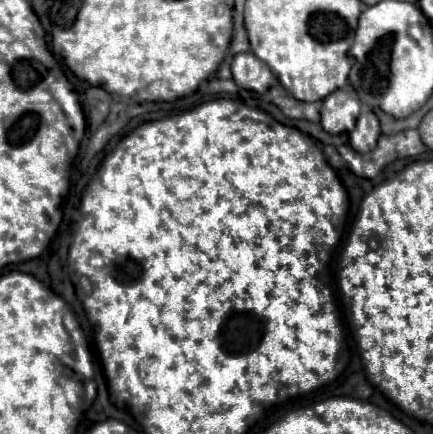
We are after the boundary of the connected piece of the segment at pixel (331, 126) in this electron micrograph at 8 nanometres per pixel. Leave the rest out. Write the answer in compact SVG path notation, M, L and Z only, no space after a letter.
M338 89L332 95L328 95L322 103L322 109L320 109L322 129L332 135L352 131L360 111L362 111L360 101L348 91Z

